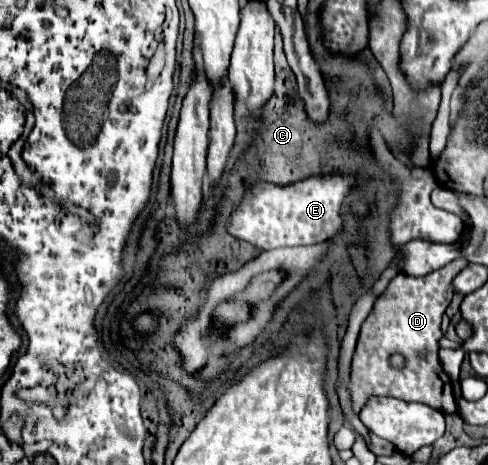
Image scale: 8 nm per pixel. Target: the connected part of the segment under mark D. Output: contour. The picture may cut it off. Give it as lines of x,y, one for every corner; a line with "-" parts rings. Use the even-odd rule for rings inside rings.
457,258
447,266
427,274
427,276
409,276
397,274
387,290
383,292
371,314
361,326
357,340
357,350
351,362
351,398
353,410
359,412
371,396
393,396
405,402
423,402
431,408
441,410
443,414
457,412
457,402
453,398
451,378
445,374
439,362
441,348
441,316
451,304
453,288
451,280
467,266
465,258
-
401,354
405,358
403,366
393,366
391,356

